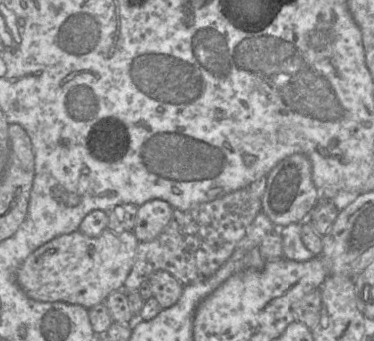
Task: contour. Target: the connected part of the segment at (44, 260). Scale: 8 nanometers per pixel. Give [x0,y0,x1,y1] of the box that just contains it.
[16,229,138,309]

